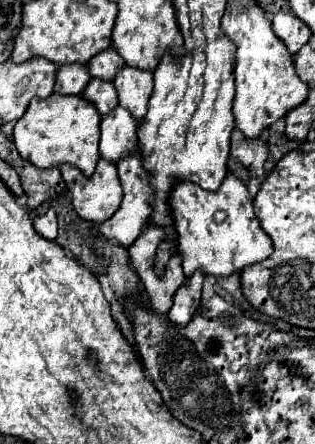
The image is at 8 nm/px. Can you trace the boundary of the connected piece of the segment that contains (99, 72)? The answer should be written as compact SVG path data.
M109 46L105 52L99 52L97 56L93 56L93 60L89 60L89 74L93 78L103 78L103 80L113 80L117 70L123 66L123 58L117 54L117 50L113 46Z

